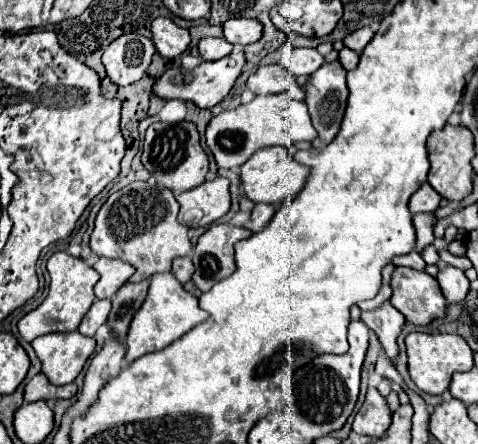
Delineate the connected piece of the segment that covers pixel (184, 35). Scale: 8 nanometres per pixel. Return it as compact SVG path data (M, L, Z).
M156 18L150 26L156 52L168 60L182 56L190 46L190 34L186 28L176 26L170 18Z

